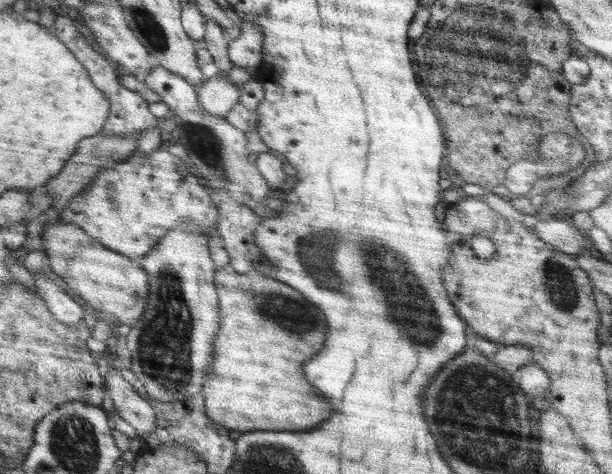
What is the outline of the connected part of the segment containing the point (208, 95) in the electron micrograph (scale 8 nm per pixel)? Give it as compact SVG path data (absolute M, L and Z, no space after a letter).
M225 75L207 79L201 86L195 87L199 104L208 112L224 117L237 103L242 95L240 89Z

